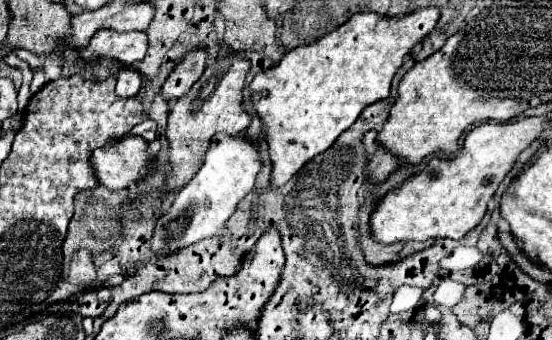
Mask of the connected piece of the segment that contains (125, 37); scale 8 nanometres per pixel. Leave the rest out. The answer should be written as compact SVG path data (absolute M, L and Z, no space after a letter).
M98 31L88 47L78 49L80 63L96 63L100 59L114 59L124 65L132 65L146 55L146 35L140 31L118 33L118 31Z

